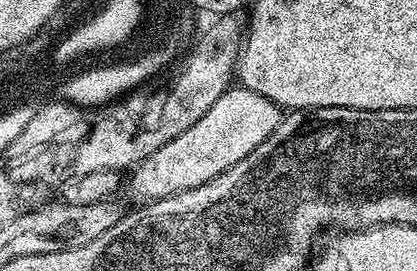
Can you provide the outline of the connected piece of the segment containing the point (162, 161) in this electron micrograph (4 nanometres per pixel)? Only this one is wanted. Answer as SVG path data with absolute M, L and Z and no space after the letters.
M240 85L232 86L222 93L209 111L205 113L189 129L177 138L170 140L164 147L159 148L153 155L140 161L130 172L129 191L137 201L152 201L168 197L171 194L183 193L185 190L196 189L201 183L215 178L222 171L228 170L234 163L247 158L254 147L260 146L273 133L277 123L282 121L282 108L263 95L249 91Z

